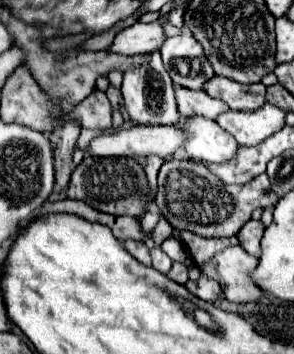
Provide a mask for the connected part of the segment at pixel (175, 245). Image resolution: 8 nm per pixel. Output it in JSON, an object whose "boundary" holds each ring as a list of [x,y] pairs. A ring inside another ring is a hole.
{"boundary":[[[166,238],[164,244],[162,244],[162,250],[164,250],[174,262],[182,262],[182,264],[186,264],[186,266],[192,264],[192,258],[190,258],[188,250],[186,250],[184,244],[182,244],[180,240],[176,240],[176,238]]]}

